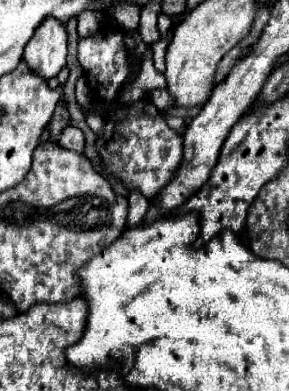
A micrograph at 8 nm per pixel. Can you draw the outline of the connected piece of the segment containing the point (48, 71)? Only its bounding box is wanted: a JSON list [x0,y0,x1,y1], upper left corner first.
[24,18,66,80]

